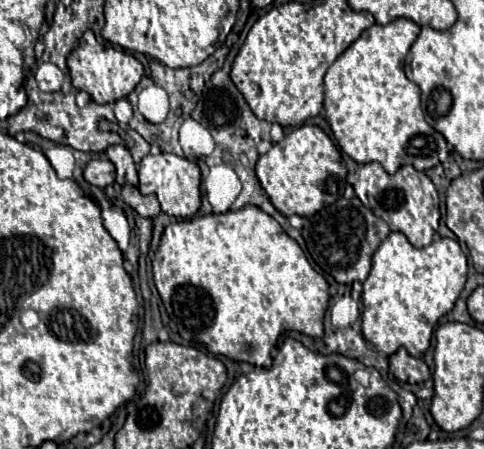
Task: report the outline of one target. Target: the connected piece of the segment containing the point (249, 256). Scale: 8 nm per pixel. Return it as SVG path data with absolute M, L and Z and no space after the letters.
M244 205L238 211L226 211L226 213L220 213L220 215L212 213L212 215L192 217L192 219L184 219L184 221L176 221L176 223L168 225L164 235L162 235L162 241L158 245L158 251L156 251L154 259L152 259L152 273L154 273L154 285L156 285L156 289L158 289L160 297L162 297L166 313L176 323L180 337L184 341L188 341L190 345L200 347L200 349L204 349L204 351L208 351L212 355L224 355L224 357L228 357L232 361L246 361L246 363L252 363L256 367L270 369L270 365L272 365L272 355L270 353L276 347L278 337L284 331L292 329L292 331L304 333L304 335L314 337L314 339L320 339L322 333L324 333L322 319L324 319L324 313L326 313L326 307L328 307L328 301L330 301L326 279L312 269L312 265L308 263L308 259L306 259L304 251L300 249L300 245L282 231L278 221L272 219L262 209L258 209L256 205Z

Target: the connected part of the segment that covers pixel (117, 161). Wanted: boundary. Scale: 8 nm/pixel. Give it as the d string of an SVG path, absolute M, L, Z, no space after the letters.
M112 145L106 149L106 157L114 163L116 167L116 185L138 185L138 175L136 175L136 165L132 161L130 151L124 145Z

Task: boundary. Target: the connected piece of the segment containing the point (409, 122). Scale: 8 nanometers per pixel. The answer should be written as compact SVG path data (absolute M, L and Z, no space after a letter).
M396 19L386 27L372 25L324 75L326 121L340 149L360 165L378 161L390 175L400 165L428 171L448 157L446 139L424 121L420 89L404 75L404 59L418 33L420 27L410 19Z

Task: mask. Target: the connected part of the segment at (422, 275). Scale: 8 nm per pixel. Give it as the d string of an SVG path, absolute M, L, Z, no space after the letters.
M390 233L388 239L376 249L372 257L372 269L364 281L362 291L362 335L376 349L386 355L392 355L398 347L406 347L412 357L422 357L430 347L430 339L438 319L452 311L454 301L462 293L468 275L467 257L462 253L458 241L454 239L434 239L428 247L416 249L410 245L404 233Z

